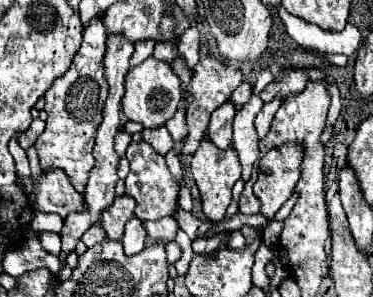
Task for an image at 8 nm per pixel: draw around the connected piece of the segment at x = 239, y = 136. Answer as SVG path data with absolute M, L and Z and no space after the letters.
M252 96L248 100L248 104L242 106L242 110L236 112L234 116L234 136L232 136L232 144L238 150L240 156L240 164L242 164L242 178L250 178L252 172L252 164L258 158L258 136L254 130L254 118L256 114L262 110L264 102L260 100L260 96Z

